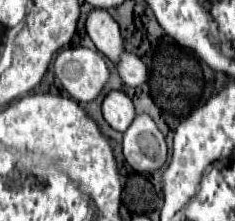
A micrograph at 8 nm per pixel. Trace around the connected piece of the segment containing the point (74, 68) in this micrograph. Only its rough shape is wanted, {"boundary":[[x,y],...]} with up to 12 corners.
{"boundary":[[62,48],[54,74],[78,102],[108,80],[104,56]]}

